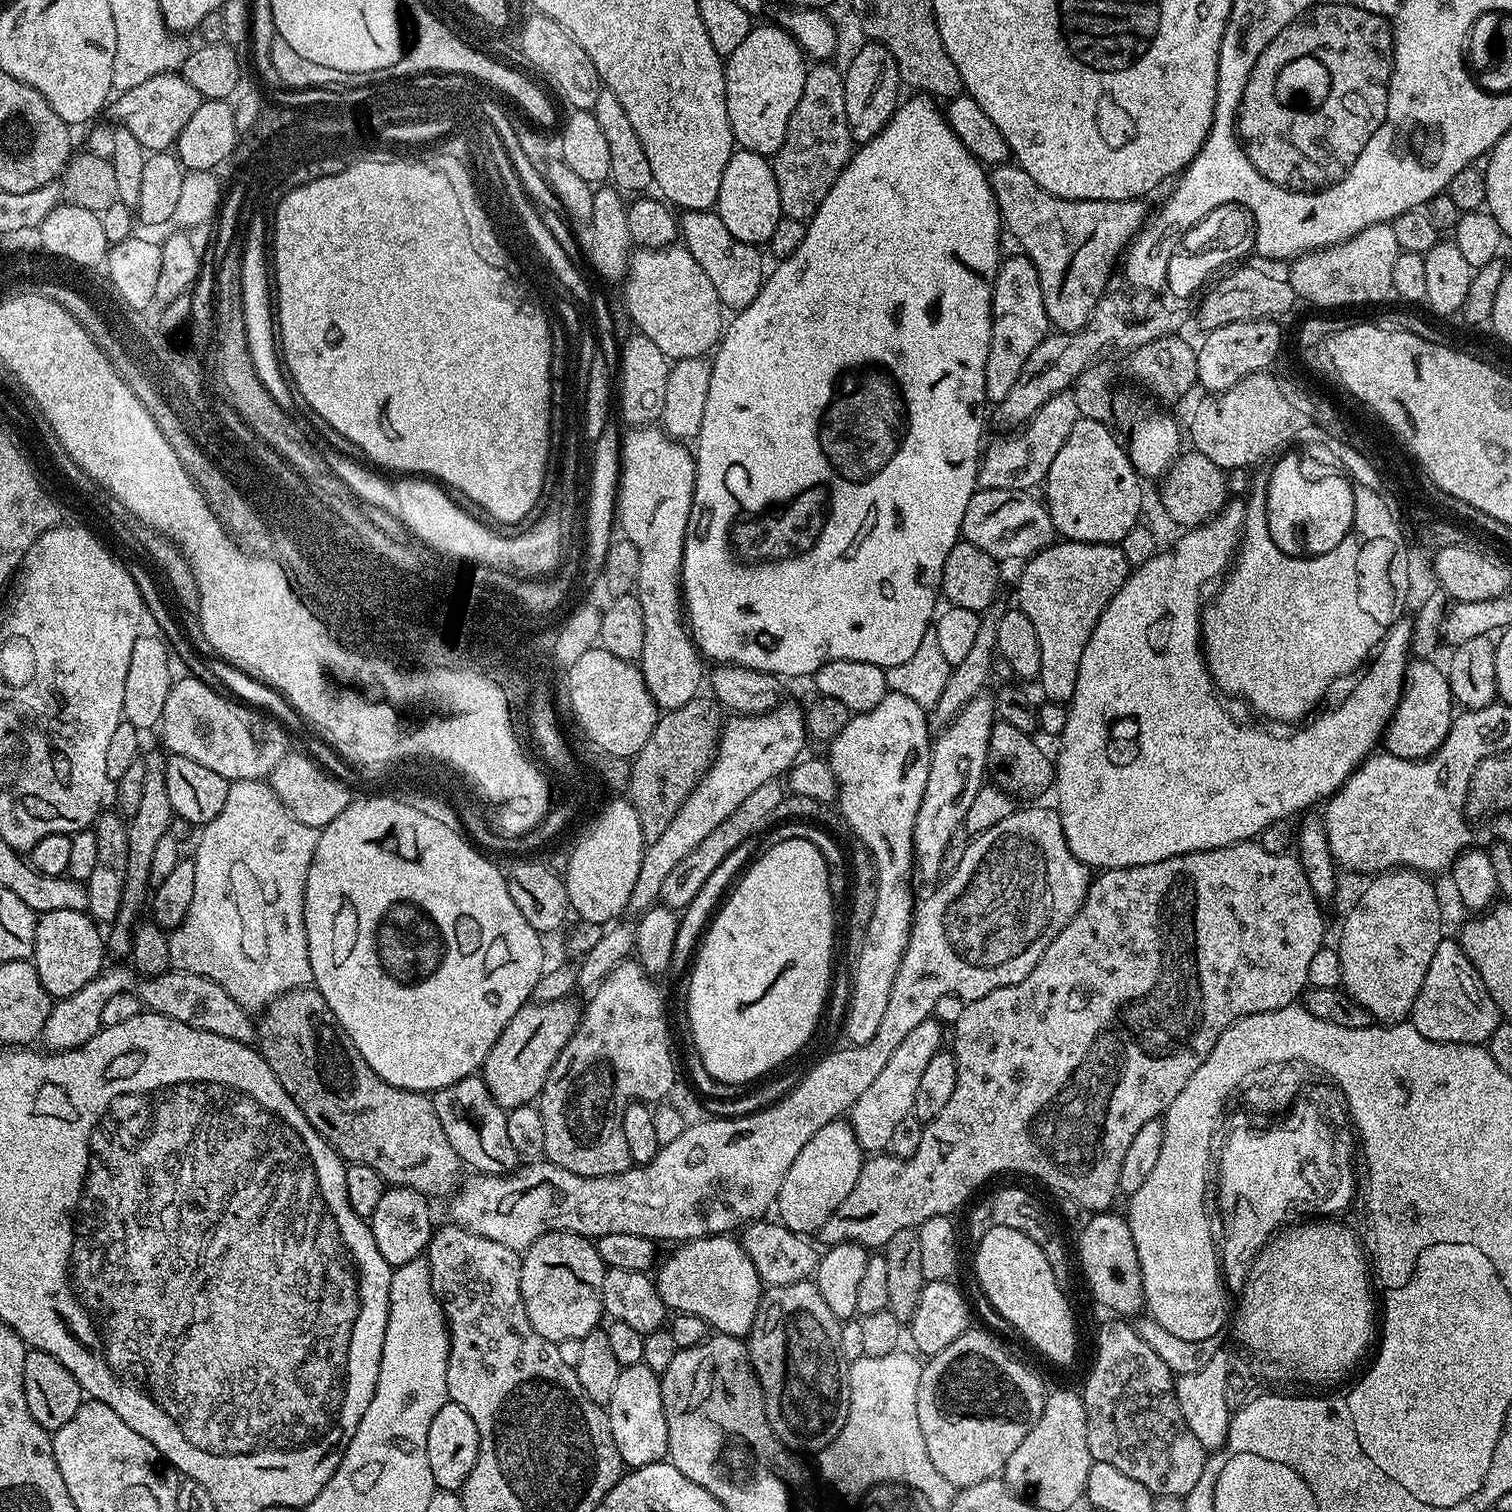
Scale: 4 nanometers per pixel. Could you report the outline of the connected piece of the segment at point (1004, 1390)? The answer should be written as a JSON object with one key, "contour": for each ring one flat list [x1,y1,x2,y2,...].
{"contour":[[969,1327,967,1332,954,1338,946,1350,931,1357,921,1367,918,1382,918,1426,922,1426,926,1454,930,1454,930,1462,934,1462,938,1474,943,1474,957,1490,995,1480,1003,1473,1010,1454,1018,1450,1022,1438,1026,1438,1038,1422,1046,1395,1039,1374,1015,1360,991,1331,980,1328]]}

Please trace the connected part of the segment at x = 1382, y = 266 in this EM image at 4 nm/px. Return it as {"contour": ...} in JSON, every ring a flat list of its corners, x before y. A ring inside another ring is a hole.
{"contour":[[1391,223,1375,224,1366,226,1358,234,1354,234,1349,240,1343,240,1340,244,1332,244,1328,248,1306,252,1296,257,1291,261,1289,268,1292,269,1286,273,1286,279,1301,301,1309,300,1320,308,1344,308,1347,304,1376,304,1379,300,1393,295,1392,271,1394,262,1398,260,1400,254,1398,238,1394,238]]}

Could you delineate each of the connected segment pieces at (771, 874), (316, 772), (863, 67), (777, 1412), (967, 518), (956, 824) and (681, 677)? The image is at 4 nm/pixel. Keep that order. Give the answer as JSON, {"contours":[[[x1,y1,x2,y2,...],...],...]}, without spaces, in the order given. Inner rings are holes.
{"contours":[[[792,834,789,840,780,840,773,848,762,852,747,865,746,871,735,881,734,887,727,893,726,899,712,916,699,941,698,951,695,953,694,963,690,968,692,981,688,984,688,994,686,994,690,1035,692,1034,691,1043,701,1055,706,1070,716,1080,735,1086,748,1084,751,1080,766,1075,771,1068,786,1063,811,1038,812,1031,815,1030,816,1023,820,1020,824,999,828,996,828,983,832,980,832,935,836,932,836,920,832,917,834,897,828,885,826,862,822,858,818,846,806,842,799,834]],[[295,750,289,751,278,762,278,766,270,775,272,789,278,794,278,798,288,807,288,813,298,822,306,826,323,830,342,810,346,810,352,803,354,796,350,794,349,785,329,775,324,768,317,764,311,755,303,756]],[[864,42,843,69,844,89,846,90,846,118,850,134,857,145,869,144,888,125,888,119,896,113,901,103,902,81,898,74,898,62,886,46,875,42]],[[812,1280,768,1288,760,1297,747,1341,748,1359,764,1392,770,1426,789,1450,819,1454,846,1426,849,1361,842,1352,841,1325]],[[977,487,966,506,966,514,962,514,962,539,970,542,970,546,978,546,978,550,986,550,986,554,990,554,998,562,1027,561,1029,556,1036,555,1053,543,1057,535,1047,507,1041,501,1039,504,1032,496,1035,495,1031,491]],[[991,695,975,696,945,728,940,737,932,740,932,757,930,758,930,774,926,778,926,794,922,798,922,806,918,806,918,818,914,822,914,838,912,839,912,855,914,857,915,875,924,880,932,880,941,875,940,867,946,854,946,846,950,846,950,838,955,832,961,831,966,810,970,810,978,790,986,783,986,773,989,771,988,747,993,724,997,723,996,701]],[[636,426,628,433,624,432,622,443,620,446,620,466,619,466,619,491,616,497,615,515,618,517,619,531,624,532,623,535,630,542,634,542,634,546,638,550,638,578,634,594,638,598,638,602,642,602,642,614,646,622,646,639,642,641,642,654,638,661,638,667,642,678,646,682,646,690,650,690,650,698,654,698,657,709,671,710,673,708,681,708,686,706,686,702,696,699,701,691,700,679,705,679,706,667,705,661,702,659,697,647,692,643,692,634,688,630,685,620,686,612,682,607,682,589,680,587,680,567,682,566,682,558,684,557,684,539,688,533,688,519,690,518,690,510,692,509,692,499,696,493,696,457,691,451,688,452,683,448,685,446,679,439,668,435,660,426]]]}

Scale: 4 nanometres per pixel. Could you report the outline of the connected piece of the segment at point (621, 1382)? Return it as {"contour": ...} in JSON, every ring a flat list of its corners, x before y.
{"contour":[[642,1364,621,1368,614,1394,606,1405,610,1430,614,1434,614,1446,629,1469,659,1464,668,1455,668,1431,666,1410,662,1406,660,1376]]}

